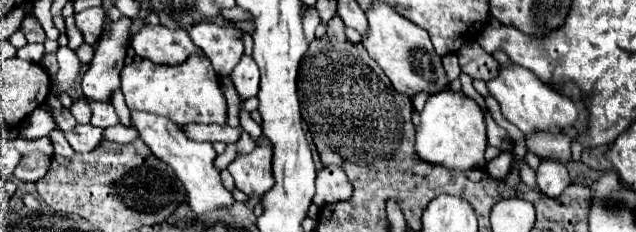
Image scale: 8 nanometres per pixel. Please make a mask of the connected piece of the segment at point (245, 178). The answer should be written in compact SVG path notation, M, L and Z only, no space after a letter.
M256 146L248 156L236 158L228 166L236 188L248 196L262 196L274 186L272 146Z

